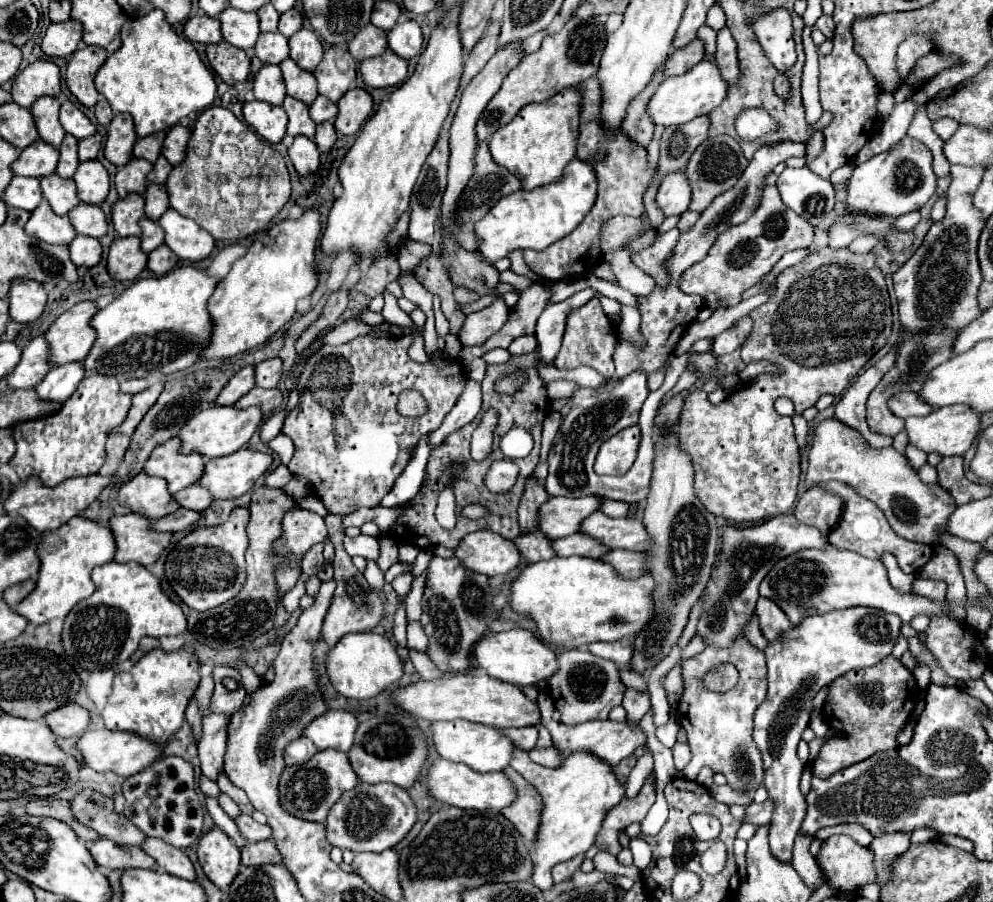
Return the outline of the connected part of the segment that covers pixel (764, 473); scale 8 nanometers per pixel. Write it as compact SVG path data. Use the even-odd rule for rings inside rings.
M829 246L813 248L799 264L785 268L777 278L775 294L765 304L751 310L749 316L753 318L753 332L741 348L741 360L745 364L769 360L771 364L781 366L783 372L761 374L719 404L711 404L703 390L695 390L685 400L679 424L679 448L691 456L695 468L695 496L711 514L723 516L733 524L787 514L797 498L801 474L799 444L795 442L791 418L777 414L773 402L785 396L795 404L795 410L803 414L803 410L813 406L821 394L841 396L869 358L885 346L893 324L885 276L875 264L875 254L855 254L849 248Z

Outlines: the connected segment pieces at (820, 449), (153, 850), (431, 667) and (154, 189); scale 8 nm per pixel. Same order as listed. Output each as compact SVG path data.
M837 418L821 420L813 428L805 488L811 488L813 482L821 480L839 480L849 484L859 496L875 502L885 512L897 536L921 544L937 542L937 528L945 528L949 514L955 510L953 498L941 486L925 486L917 472L909 470L903 454L893 446L873 450L857 430Z
M147 836L141 844L141 850L145 854L149 854L151 858L155 858L157 866L163 868L165 872L169 872L177 878L183 878L183 880L195 880L195 868L191 864L191 860L187 858L187 854L183 850L171 846L169 842Z
M411 650L409 656L411 656L411 662L413 662L415 670L419 672L419 676L421 676L423 680L433 680L433 678L441 678L441 676L443 676L443 672L437 670L437 666L435 666L425 654Z
M149 184L145 192L145 216L151 220L159 220L167 208L169 196L165 184Z

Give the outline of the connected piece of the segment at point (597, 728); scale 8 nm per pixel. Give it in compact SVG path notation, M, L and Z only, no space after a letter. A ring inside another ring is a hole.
M541 693L538 696L538 706L541 711L541 724L549 730L553 738L553 746L559 750L561 758L567 758L575 752L589 752L603 760L609 766L617 766L625 756L631 756L635 748L645 746L645 734L639 728L631 728L627 722L613 722L613 720L601 720L601 722L587 722L581 726L565 726L561 722L555 722L552 713L555 710L553 699Z

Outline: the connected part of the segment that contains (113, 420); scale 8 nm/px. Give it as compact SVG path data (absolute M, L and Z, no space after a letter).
M99 374L85 376L71 398L63 402L61 410L51 416L25 420L13 426L17 452L9 466L21 480L39 476L47 486L57 486L65 478L73 476L97 474L105 462L107 432L125 420L129 406L131 396L119 390L119 382L115 378L99 378Z

